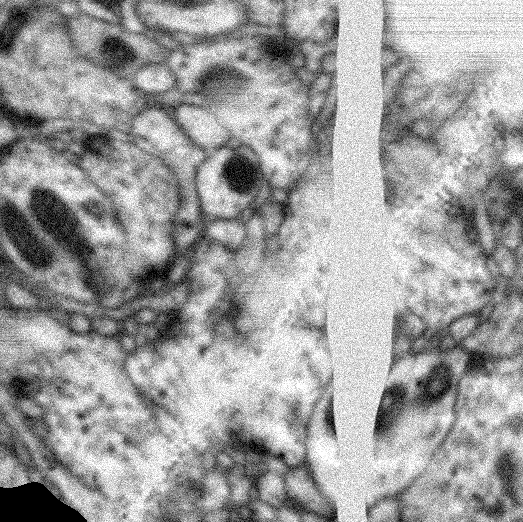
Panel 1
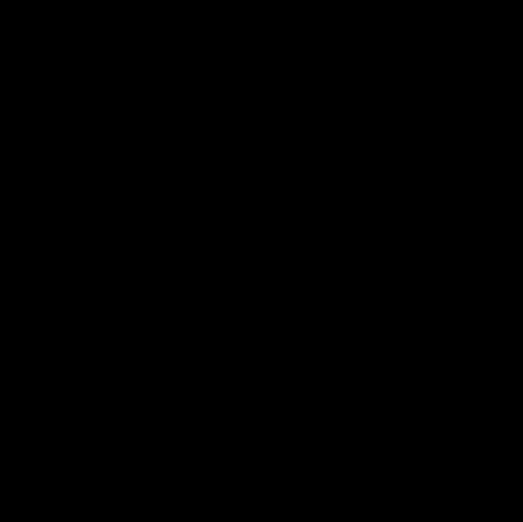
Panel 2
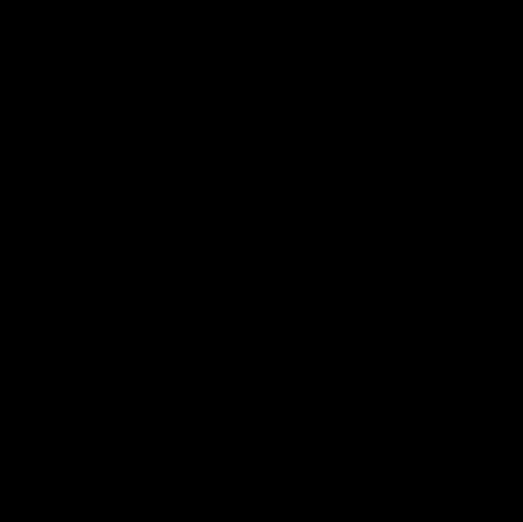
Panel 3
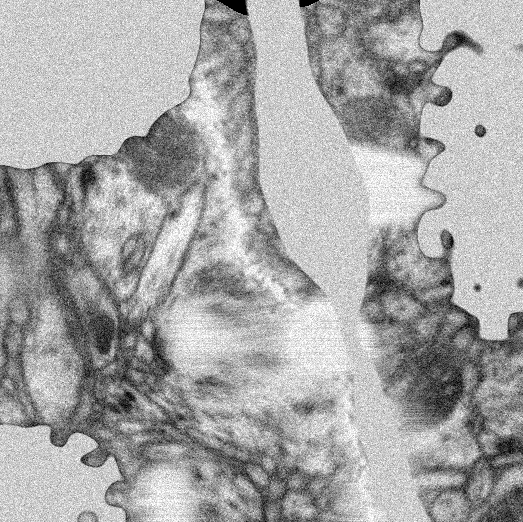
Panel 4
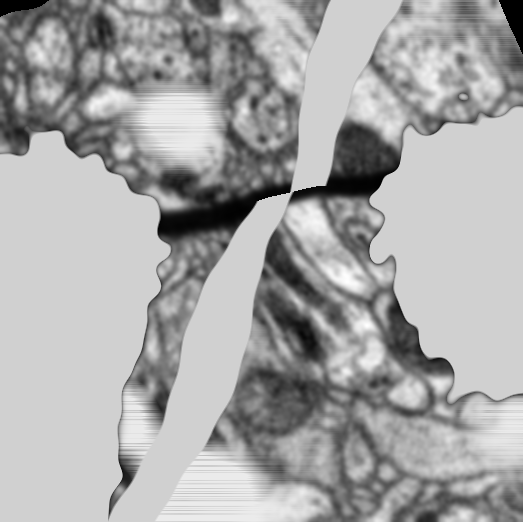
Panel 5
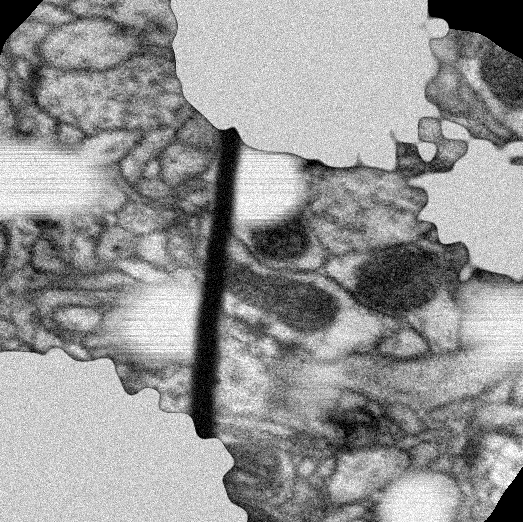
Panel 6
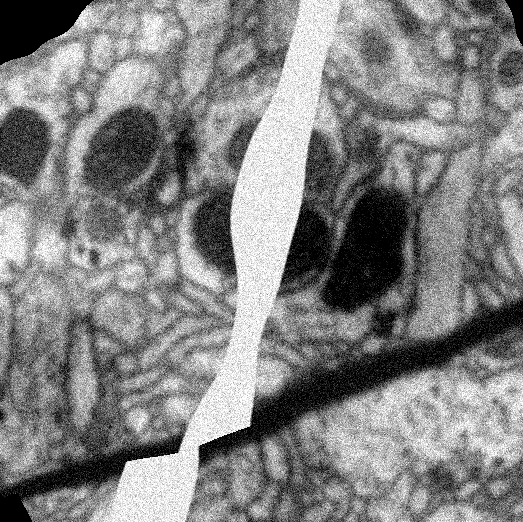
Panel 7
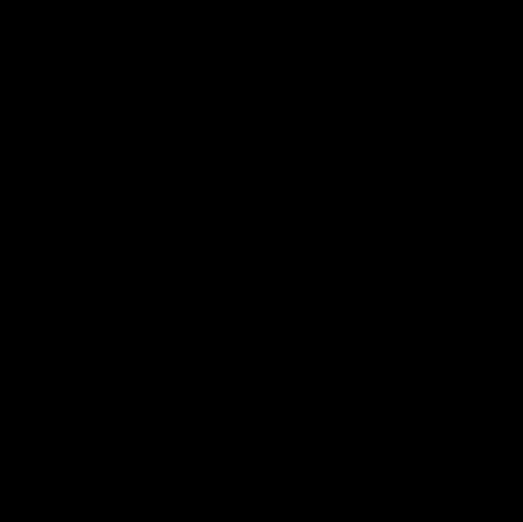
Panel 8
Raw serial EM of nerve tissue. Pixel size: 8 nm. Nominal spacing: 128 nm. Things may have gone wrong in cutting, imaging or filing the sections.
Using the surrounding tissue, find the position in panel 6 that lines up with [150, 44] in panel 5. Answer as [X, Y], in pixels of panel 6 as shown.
[106, 91]

